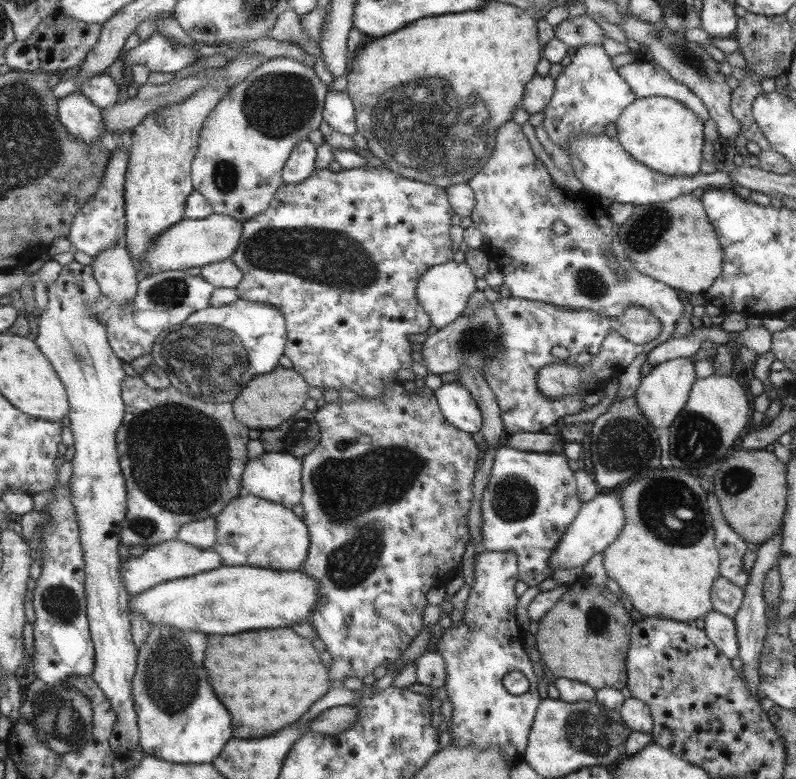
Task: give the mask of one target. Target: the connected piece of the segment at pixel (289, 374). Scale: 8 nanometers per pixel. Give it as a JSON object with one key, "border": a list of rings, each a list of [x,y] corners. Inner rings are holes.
{"border":[[[278,367],[269,375],[260,375],[245,388],[245,392],[234,400],[234,412],[237,412],[237,420],[243,424],[249,424],[250,429],[273,430],[281,427],[287,420],[296,416],[307,398],[307,382],[300,372],[294,369]]]}

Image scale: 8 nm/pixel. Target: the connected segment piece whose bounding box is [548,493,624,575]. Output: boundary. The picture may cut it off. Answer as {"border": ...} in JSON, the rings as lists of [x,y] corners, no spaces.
{"border":[[[599,493],[591,501],[580,506],[579,514],[575,516],[561,536],[559,543],[555,546],[555,551],[552,552],[552,555],[549,555],[548,566],[551,566],[551,575],[558,568],[583,567],[591,556],[599,554],[616,539],[624,523],[620,503],[618,494]]]}

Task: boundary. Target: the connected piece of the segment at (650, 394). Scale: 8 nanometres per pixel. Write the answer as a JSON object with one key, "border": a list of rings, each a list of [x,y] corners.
{"border":[[[679,358],[656,365],[649,374],[640,379],[639,387],[636,389],[634,398],[641,416],[657,432],[668,429],[684,408],[688,401],[688,394],[692,390],[692,384],[696,376],[694,366],[689,358]]]}

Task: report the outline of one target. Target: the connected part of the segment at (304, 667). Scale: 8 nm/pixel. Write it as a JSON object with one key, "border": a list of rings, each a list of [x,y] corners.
{"border":[[[291,627],[243,632],[239,636],[209,636],[205,668],[215,692],[233,716],[237,738],[265,738],[275,734],[277,730],[297,722],[329,688],[327,668],[319,662],[317,652],[307,639]]]}

